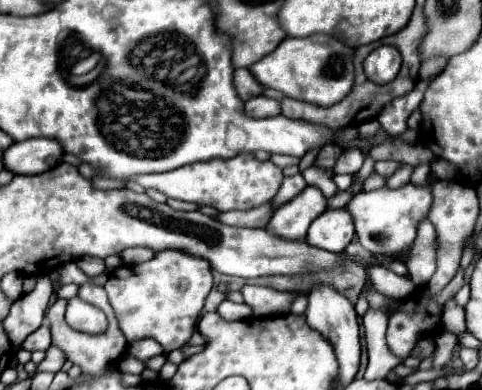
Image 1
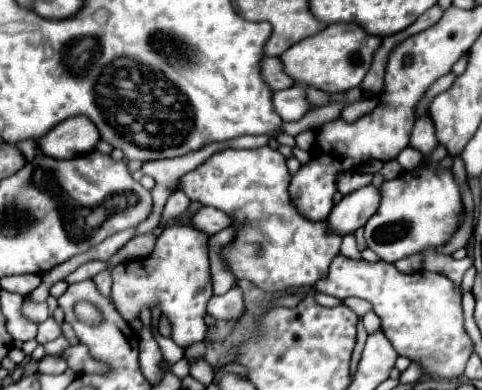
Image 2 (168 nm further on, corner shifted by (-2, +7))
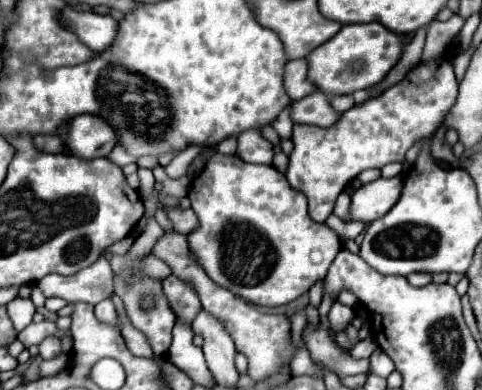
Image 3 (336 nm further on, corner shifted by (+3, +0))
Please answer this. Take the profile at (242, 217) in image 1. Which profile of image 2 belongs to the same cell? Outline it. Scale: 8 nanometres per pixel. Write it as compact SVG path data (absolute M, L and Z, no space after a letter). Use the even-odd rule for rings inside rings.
M202 206L196 214L194 214L194 224L198 224L200 232L206 232L208 236L224 230L230 226L230 216L222 210L210 208L210 206Z

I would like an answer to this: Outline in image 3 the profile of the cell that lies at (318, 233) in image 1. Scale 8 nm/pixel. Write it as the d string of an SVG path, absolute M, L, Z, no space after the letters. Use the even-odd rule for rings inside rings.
M379 177L373 183L363 185L353 193L353 203L351 203L351 215L355 221L365 221L371 223L379 217L383 217L393 203L399 201L403 191L403 177Z

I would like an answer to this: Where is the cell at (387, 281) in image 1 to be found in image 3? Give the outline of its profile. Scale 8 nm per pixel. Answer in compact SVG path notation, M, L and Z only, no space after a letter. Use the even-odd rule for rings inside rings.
M333 213L327 218L325 223L336 231L341 238L348 238L351 240L354 240L365 228L365 223L361 221L345 223Z

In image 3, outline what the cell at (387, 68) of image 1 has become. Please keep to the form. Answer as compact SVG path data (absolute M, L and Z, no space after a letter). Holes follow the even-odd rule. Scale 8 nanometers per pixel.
M441 55L433 61L419 63L407 77L361 105L355 105L341 115L333 127L295 125L293 151L289 155L287 181L309 199L309 215L313 221L323 223L335 205L337 195L365 169L381 169L393 161L405 161L405 151L413 141L431 137L443 123L449 109L455 105L457 87L451 57Z

